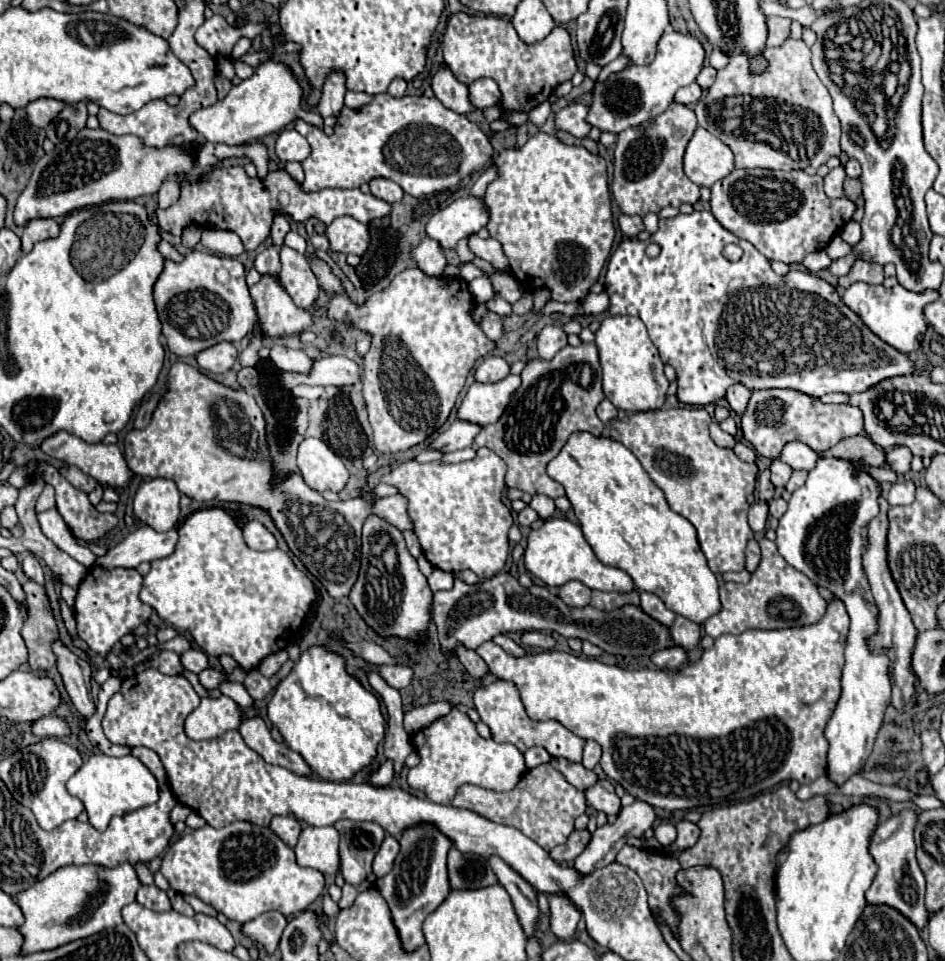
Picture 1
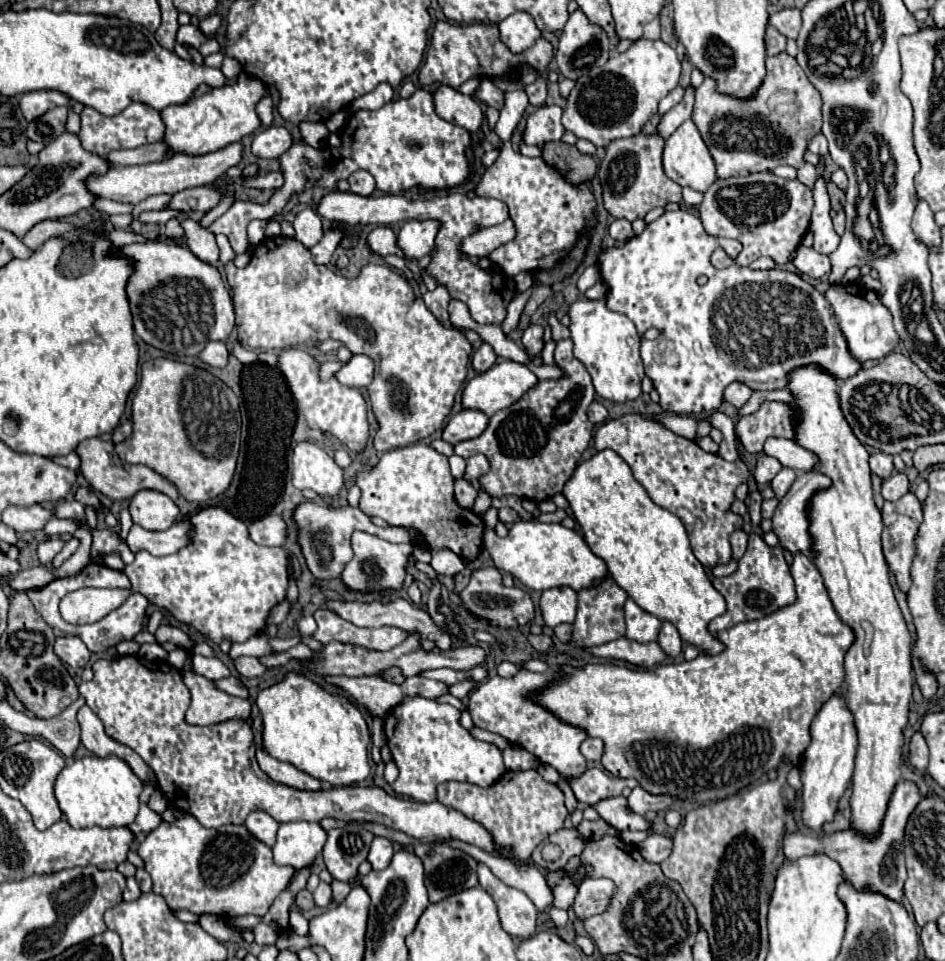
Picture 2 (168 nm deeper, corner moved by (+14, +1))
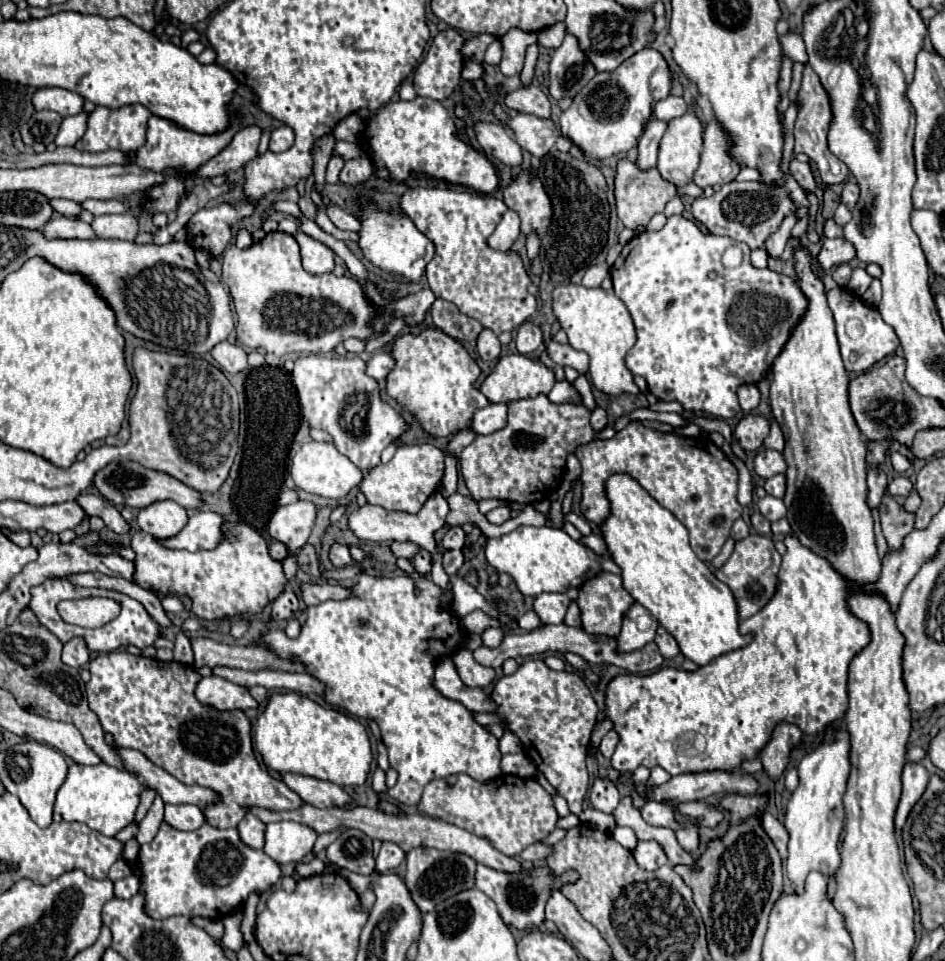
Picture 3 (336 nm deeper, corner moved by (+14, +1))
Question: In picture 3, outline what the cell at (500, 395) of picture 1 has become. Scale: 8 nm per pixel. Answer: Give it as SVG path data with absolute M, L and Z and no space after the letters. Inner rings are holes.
M527 355L501 357L495 371L483 381L481 391L491 403L509 403L517 399L549 393L555 385L555 371L539 359Z

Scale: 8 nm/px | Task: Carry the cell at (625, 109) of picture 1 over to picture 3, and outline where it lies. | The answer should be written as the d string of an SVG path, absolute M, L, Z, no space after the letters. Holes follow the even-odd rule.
M651 47L635 53L631 59L627 59L621 67L617 67L613 73L597 73L573 99L571 107L567 111L561 113L559 117L559 129L563 133L563 137L571 139L583 153L587 159L597 159L597 161L605 161L609 157L627 153L629 149L637 147L637 141L647 125L647 121L651 119L653 113L653 103L657 103L659 99L665 99L669 95L671 89L671 71L663 59L663 55Z

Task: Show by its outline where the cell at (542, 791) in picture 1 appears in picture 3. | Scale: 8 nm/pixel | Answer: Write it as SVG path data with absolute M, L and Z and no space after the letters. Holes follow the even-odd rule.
M465 773L435 779L423 789L417 809L429 817L447 821L487 839L497 851L509 857L515 857L527 845L541 841L555 829L559 819L553 807L553 797L537 781L519 779L515 775L499 775L489 783L479 783Z

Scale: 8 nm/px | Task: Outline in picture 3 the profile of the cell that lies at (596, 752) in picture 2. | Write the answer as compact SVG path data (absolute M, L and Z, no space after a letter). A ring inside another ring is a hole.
M609 731L605 737L603 737L603 741L601 741L601 745L599 745L599 751L603 753L603 757L611 757L613 755L613 751L615 751L615 747L617 747L617 743L619 743L619 735L617 735L617 731Z

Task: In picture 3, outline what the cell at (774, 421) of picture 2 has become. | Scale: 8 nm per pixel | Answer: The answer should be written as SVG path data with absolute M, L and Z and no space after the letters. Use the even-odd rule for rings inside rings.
M747 415L739 421L739 425L735 429L735 437L745 451L757 451L763 445L767 435L769 435L769 419L767 417Z

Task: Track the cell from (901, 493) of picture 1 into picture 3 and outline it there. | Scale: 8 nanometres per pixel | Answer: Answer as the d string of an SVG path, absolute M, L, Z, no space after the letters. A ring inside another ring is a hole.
M895 477L887 487L887 491L893 497L907 497L911 493L911 489L913 489L913 483L907 477Z

